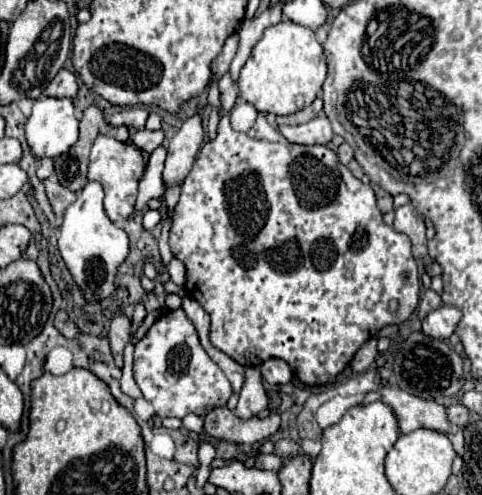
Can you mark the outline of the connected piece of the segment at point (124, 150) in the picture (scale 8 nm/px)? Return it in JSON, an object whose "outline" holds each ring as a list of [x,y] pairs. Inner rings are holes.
{"outline":[[[98,135],[92,153],[90,153],[90,165],[88,165],[88,179],[98,181],[104,187],[104,209],[106,215],[116,223],[118,219],[126,219],[134,211],[136,203],[136,191],[138,191],[138,181],[144,173],[146,161],[142,151],[134,143],[120,143],[114,137],[108,135]]]}

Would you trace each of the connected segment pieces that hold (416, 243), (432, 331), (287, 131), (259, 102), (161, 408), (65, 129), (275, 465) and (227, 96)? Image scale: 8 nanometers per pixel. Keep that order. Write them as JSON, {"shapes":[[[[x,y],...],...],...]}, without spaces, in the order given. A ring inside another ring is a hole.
{"shapes":[[[[402,205],[396,209],[396,219],[394,219],[394,229],[408,235],[412,241],[412,253],[416,259],[426,257],[426,225],[422,215],[412,207],[412,205]]],[[[440,305],[440,309],[428,313],[422,319],[422,333],[434,339],[448,339],[456,331],[460,319],[462,319],[462,311],[458,307]]],[[[318,115],[308,123],[302,125],[276,125],[276,129],[290,141],[290,143],[298,143],[298,145],[326,145],[332,139],[332,127],[326,115]]],[[[282,19],[264,31],[262,39],[252,49],[250,59],[240,71],[240,99],[254,105],[260,113],[290,115],[310,105],[326,79],[326,58],[314,31],[294,21]]],[[[174,309],[166,311],[160,315],[154,325],[146,331],[146,335],[136,343],[136,353],[134,353],[134,379],[144,395],[146,401],[154,405],[154,411],[158,417],[178,417],[184,419],[186,415],[206,415],[210,409],[224,407],[232,395],[230,381],[222,373],[222,369],[208,357],[204,347],[198,341],[198,333],[184,313],[184,309]]],[[[38,97],[32,107],[32,115],[26,121],[26,141],[32,153],[40,157],[58,157],[66,153],[78,139],[78,119],[74,117],[74,103],[70,97]]],[[[272,453],[270,455],[258,455],[258,459],[256,459],[256,467],[266,469],[266,471],[280,471],[282,465],[284,465],[282,457],[272,455]]],[[[228,73],[220,79],[220,93],[222,93],[222,107],[224,107],[224,111],[228,113],[232,107],[234,107],[234,103],[236,103],[236,97],[238,97],[238,89],[236,89],[236,85],[232,83],[232,79],[228,77]]]]}

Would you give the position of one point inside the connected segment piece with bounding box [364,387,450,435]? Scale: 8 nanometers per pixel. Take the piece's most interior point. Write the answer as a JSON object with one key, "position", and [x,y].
{"position":[413,413]}

